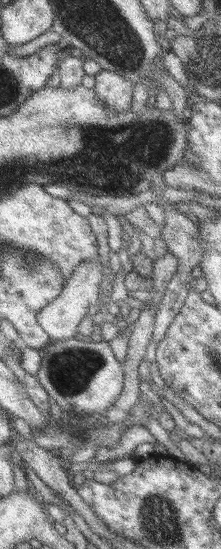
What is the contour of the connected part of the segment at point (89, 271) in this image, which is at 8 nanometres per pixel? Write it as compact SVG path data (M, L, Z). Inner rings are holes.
M96 254L96 258L90 258L90 260L82 262L82 264L75 268L74 272L71 273L71 276L64 283L57 298L54 298L51 303L44 305L37 312L37 326L47 334L50 343L73 338L77 333L76 328L78 324L86 315L86 310L99 300L102 267L98 259L99 256Z

